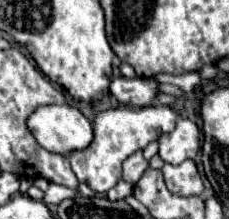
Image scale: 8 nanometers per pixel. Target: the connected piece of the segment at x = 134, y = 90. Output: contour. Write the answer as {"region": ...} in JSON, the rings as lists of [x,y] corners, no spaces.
{"region":[[[111,77],[109,93],[123,105],[145,107],[155,101],[157,83],[151,79],[127,79],[127,77]]]}

